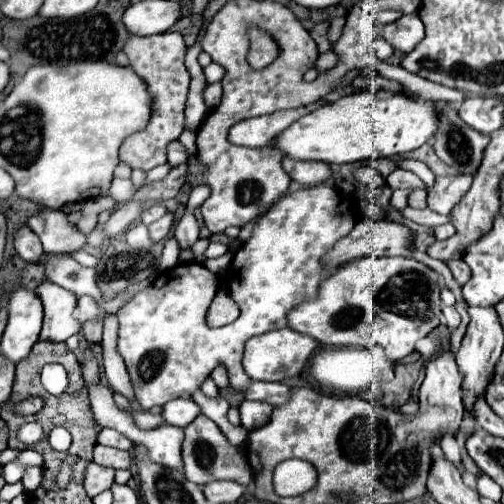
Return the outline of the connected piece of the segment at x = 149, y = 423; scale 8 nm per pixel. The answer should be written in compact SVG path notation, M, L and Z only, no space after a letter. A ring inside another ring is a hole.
M134 411L134 419L136 419L138 427L142 427L142 429L158 427L162 423L162 417L160 415L152 415L148 411Z

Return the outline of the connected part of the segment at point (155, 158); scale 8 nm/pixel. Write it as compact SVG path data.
M160 33L150 37L130 35L124 47L124 53L130 59L130 67L146 83L152 97L152 115L148 125L142 131L132 133L120 147L120 161L132 169L154 169L166 163L166 145L180 137L184 131L184 103L188 93L188 71L184 67L186 45L180 33Z

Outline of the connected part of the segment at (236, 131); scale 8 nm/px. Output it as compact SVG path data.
M314 103L314 105L306 105L306 107L298 107L298 109L288 109L288 111L272 113L272 115L244 119L244 121L240 121L240 123L230 127L228 141L234 143L234 145L244 145L244 147L266 147L290 123L294 123L302 115L314 111L316 107L318 105Z

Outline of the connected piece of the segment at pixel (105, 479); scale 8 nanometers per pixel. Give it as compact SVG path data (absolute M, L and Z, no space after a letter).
M88 463L86 465L86 477L84 477L84 489L88 497L96 497L98 493L110 489L110 485L114 483L114 469L96 465L96 463Z

